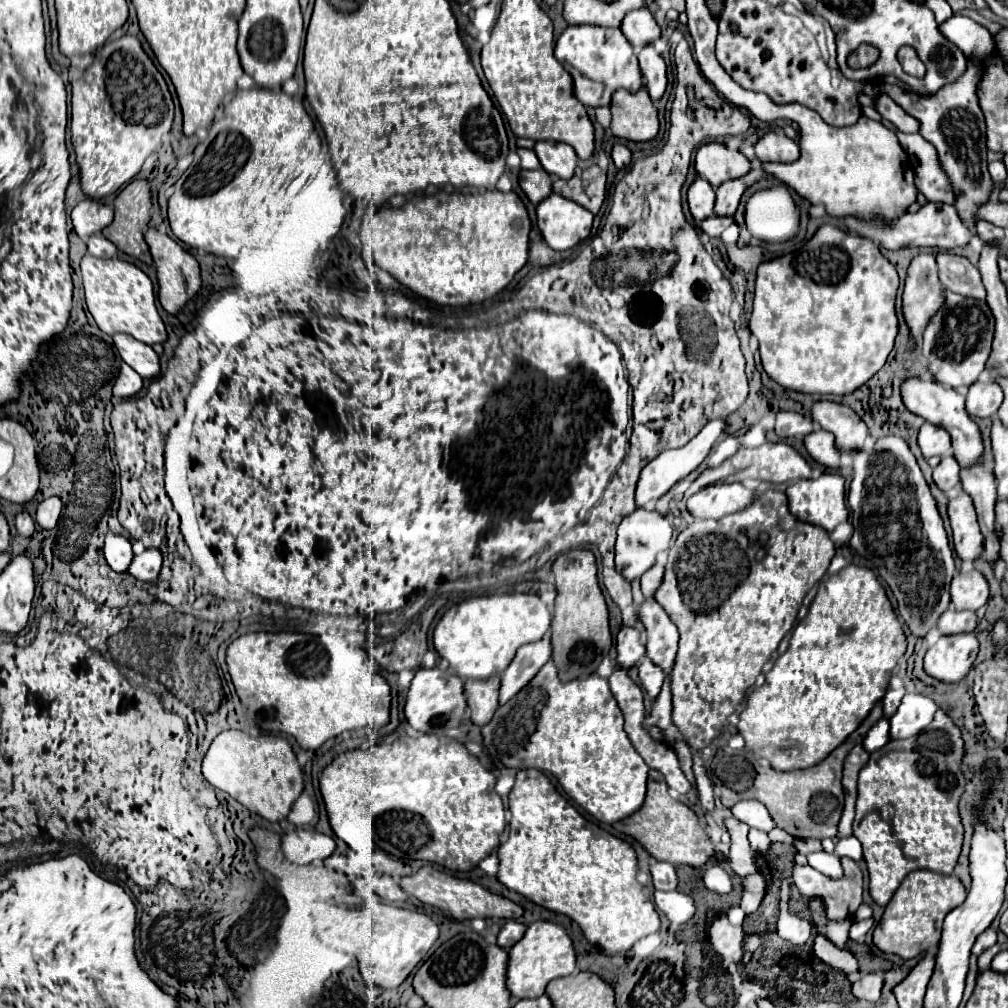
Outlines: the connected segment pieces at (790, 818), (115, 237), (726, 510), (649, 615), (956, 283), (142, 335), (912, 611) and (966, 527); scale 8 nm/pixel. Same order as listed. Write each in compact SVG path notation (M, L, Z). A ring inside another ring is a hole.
M869 714L863 724L839 746L835 748L821 764L807 768L807 770L795 770L795 772L775 772L773 768L765 766L761 760L755 762L755 780L751 788L745 792L735 792L733 788L725 786L723 780L715 778L715 784L719 784L719 794L722 804L731 809L742 799L759 800L767 806L771 818L779 828L789 832L795 838L833 838L837 834L837 824L843 810L843 788L841 788L841 772L843 772L843 760L851 752L853 746L861 744L865 734L871 726L879 720L879 714ZM813 800L813 808L811 808Z
M133 180L115 198L115 218L103 230L103 236L111 240L121 252L153 264L149 246L143 240L143 228L149 224L151 192L147 180Z
M713 484L687 500L687 510L695 518L719 520L745 510L755 500L755 492L743 484Z
M647 598L643 602L639 618L647 630L647 656L667 674L671 670L677 652L677 642L679 642L677 626L671 622L667 612L663 612L663 608L653 598Z
M941 252L937 254L937 266L939 266L939 280L945 288L963 296L985 300L981 274L967 258Z
M85 254L81 260L81 274L83 274L87 308L93 314L97 326L105 334L113 336L117 332L123 332L149 346L153 346L157 342L163 344L167 340L165 324L155 306L153 282L141 268L137 268L135 264L129 264L125 260L119 260L119 258L103 260L103 258Z
M887 436L879 438L873 446L863 448L863 452L853 452L853 482L849 486L847 502L853 514L853 536L851 548L859 556L867 556L873 560L881 578L889 584L897 598L897 610L903 616L909 632L917 638L925 638L927 632L939 622L939 616L949 608L949 584L955 572L953 552L949 548L947 532L943 528L943 520L937 512L937 504L929 492L929 486L915 462L915 456L907 448L903 438Z
M957 488L957 494L949 498L947 514L953 528L953 542L957 556L961 560L973 562L983 552L983 534L979 532L971 496L967 496L967 492Z

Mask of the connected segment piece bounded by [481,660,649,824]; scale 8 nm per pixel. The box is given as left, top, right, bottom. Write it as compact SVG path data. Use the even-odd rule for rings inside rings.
M549 660L531 680L531 684L523 688L523 692L497 708L493 720L485 724L481 732L483 744L491 756L499 758L509 768L537 768L553 774L567 792L567 796L573 798L599 822L613 824L617 820L623 820L637 812L645 800L649 768L627 738L623 730L623 714L609 690L609 682L599 674L561 682L557 678L557 668L553 660Z

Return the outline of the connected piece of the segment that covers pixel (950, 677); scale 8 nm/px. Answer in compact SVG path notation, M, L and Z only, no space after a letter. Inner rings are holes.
M955 634L941 636L935 646L931 646L925 654L925 672L939 682L959 682L971 670L975 656L979 650L979 642L975 634Z

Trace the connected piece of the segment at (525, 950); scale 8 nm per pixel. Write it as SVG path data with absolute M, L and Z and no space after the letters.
M537 920L527 928L525 936L509 950L507 988L517 998L539 998L545 994L545 986L553 978L569 976L573 972L575 972L575 950L567 932L559 924Z

